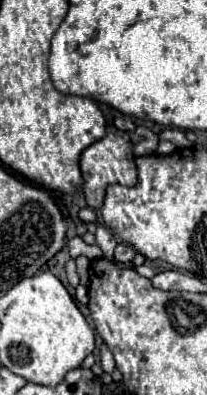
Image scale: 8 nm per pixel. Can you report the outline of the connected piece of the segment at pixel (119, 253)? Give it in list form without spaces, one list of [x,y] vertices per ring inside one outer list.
[[[123,242],[117,244],[117,248],[115,248],[115,260],[117,262],[131,262],[133,256],[135,256],[135,250],[129,244],[123,244]]]

